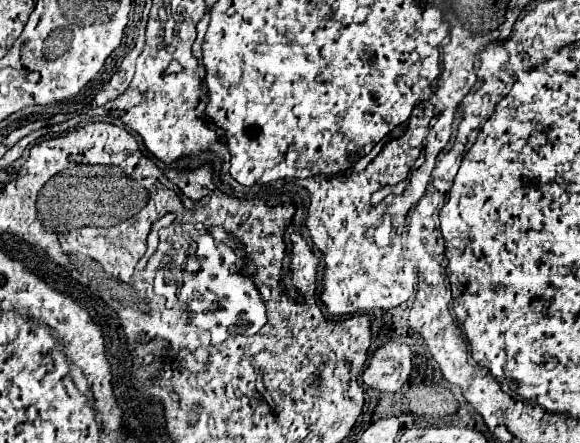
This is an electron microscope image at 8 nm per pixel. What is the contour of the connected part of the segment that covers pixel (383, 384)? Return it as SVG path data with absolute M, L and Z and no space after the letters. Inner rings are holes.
M387 342L371 356L363 372L363 384L381 392L399 392L411 378L413 354L397 342ZM393 380L393 382L391 382Z

